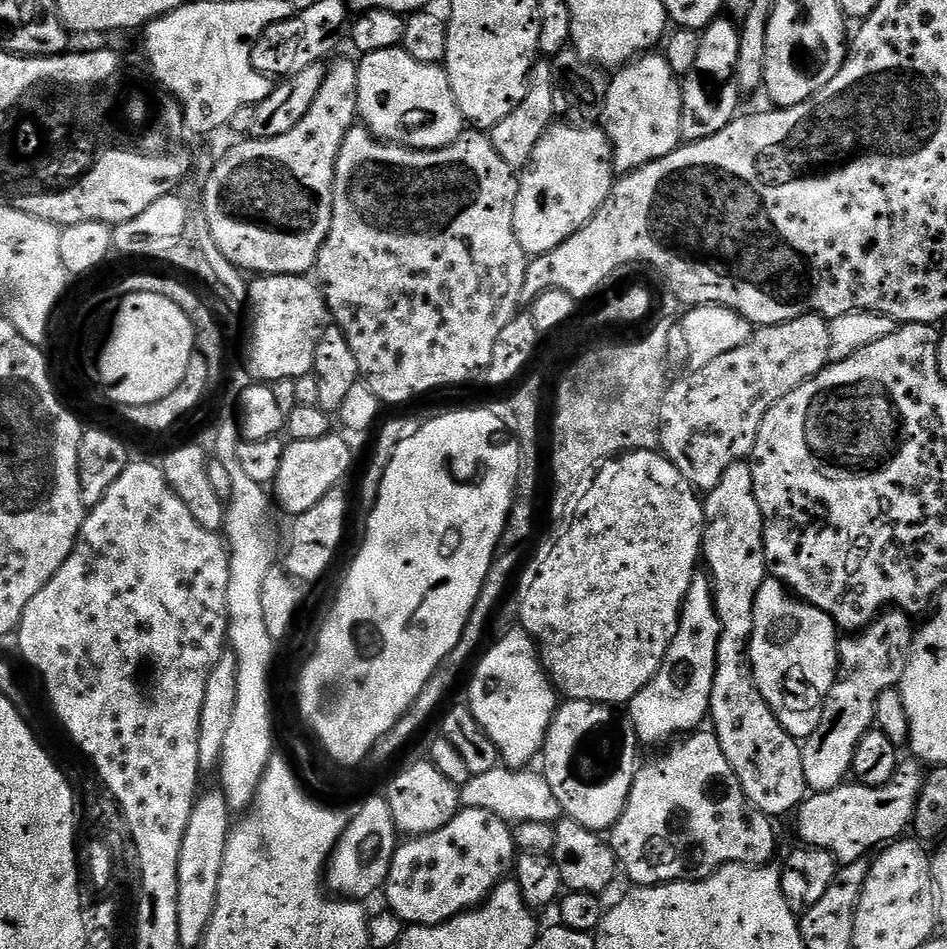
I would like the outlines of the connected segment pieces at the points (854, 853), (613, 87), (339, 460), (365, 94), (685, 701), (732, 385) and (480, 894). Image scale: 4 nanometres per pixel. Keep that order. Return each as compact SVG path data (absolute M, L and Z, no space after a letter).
M901 759L897 763L896 772L892 775L888 784L883 784L877 788L855 782L845 782L839 784L834 790L812 792L794 813L796 832L804 839L801 841L809 848L829 852L840 864L849 864L865 859L869 854L875 853L881 846L887 846L901 839L907 833L904 831L907 828L909 831L910 825L913 823L918 798L926 775L925 769L915 759L907 759Z
M641 54L609 79L606 106L598 121L612 143L617 173L627 174L680 147L682 84L662 54Z
M330 434L326 438L318 438L311 442L291 441L285 447L282 454L282 466L278 466L278 474L274 481L274 489L276 488L276 496L274 492L274 500L280 503L280 508L284 512L289 512L289 517L295 518L301 516L306 510L310 510L310 506L318 506L318 502L322 502L322 498L326 498L326 494L330 494L330 490L337 486L343 485L344 479L348 476L348 471L352 468L352 448L337 434Z
M403 47L367 53L358 64L358 116L363 127L369 128L377 140L386 144L401 144L418 152L429 152L450 146L466 130L464 115L454 102L448 73L438 64L423 64L410 58Z
M697 574L692 577L690 590L686 590L678 630L674 642L670 642L666 650L666 658L662 658L658 674L654 674L630 701L630 723L641 745L667 745L673 738L697 731L703 725L700 723L709 719L710 690L714 690L719 641L720 619L716 599L712 596L712 582L707 575Z
M818 315L794 318L781 324L757 327L738 350L714 358L710 366L689 371L689 376L667 385L660 403L659 451L690 482L706 494L722 474L739 460L747 461L758 438L762 418L790 390L814 378L832 360L831 323Z
M461 807L456 816L446 822L446 826L442 826L442 830L434 830L425 836L413 836L397 843L392 869L388 881L384 883L382 896L388 899L387 907L405 925L444 924L467 912L469 908L481 907L488 895L503 880L509 879L517 855L518 849L507 820L488 810Z

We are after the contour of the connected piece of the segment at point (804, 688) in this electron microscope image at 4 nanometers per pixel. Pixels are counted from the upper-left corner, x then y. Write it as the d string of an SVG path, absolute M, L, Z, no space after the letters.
M764 579L758 590L758 598L754 598L754 626L752 638L748 642L748 663L752 665L752 673L762 698L772 707L778 719L786 721L788 733L795 740L807 740L818 726L822 702L838 679L840 642L835 620L805 600L786 594L780 581Z

